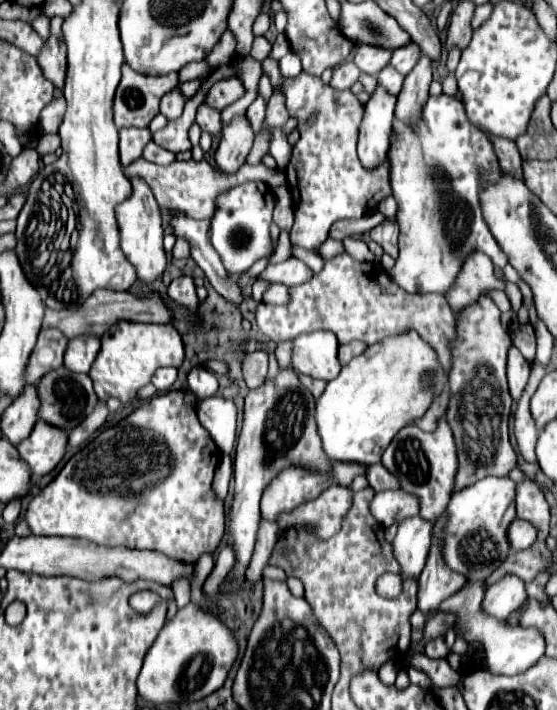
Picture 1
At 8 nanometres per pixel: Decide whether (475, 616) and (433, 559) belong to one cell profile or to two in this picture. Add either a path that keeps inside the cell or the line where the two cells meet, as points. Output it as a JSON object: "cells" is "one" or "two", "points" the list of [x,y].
{"cells":"two","points":[[425,614],[438,608],[451,595],[460,591],[465,586],[465,583],[468,582]]}

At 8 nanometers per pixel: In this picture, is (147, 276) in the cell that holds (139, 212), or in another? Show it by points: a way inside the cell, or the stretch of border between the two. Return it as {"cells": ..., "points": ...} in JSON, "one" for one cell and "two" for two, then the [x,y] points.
{"cells":"one","points":[[133,243]]}

